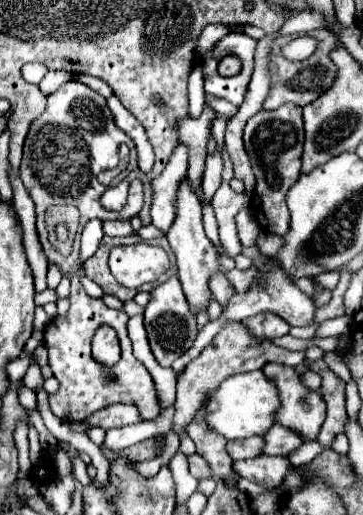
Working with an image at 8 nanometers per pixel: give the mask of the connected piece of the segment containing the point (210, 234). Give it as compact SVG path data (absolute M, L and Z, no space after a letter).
M205 203L202 207L204 229L207 237L212 243L215 243L217 247L221 247L221 241L219 241L219 233L217 233L217 221L215 213L211 203Z

